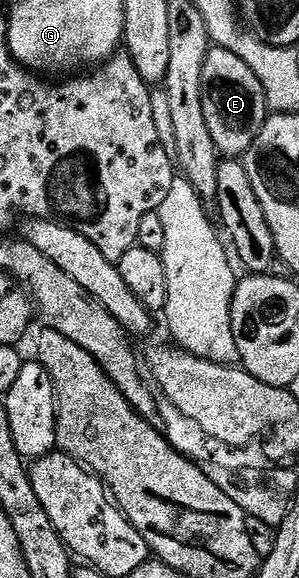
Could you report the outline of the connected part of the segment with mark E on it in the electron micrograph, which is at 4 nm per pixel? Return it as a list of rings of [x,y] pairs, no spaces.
[[[211,46],[206,55],[202,69],[202,104],[208,133],[212,133],[212,141],[216,141],[219,152],[226,157],[245,155],[268,117],[266,94],[260,81],[256,81],[256,73],[236,53],[223,47]]]

